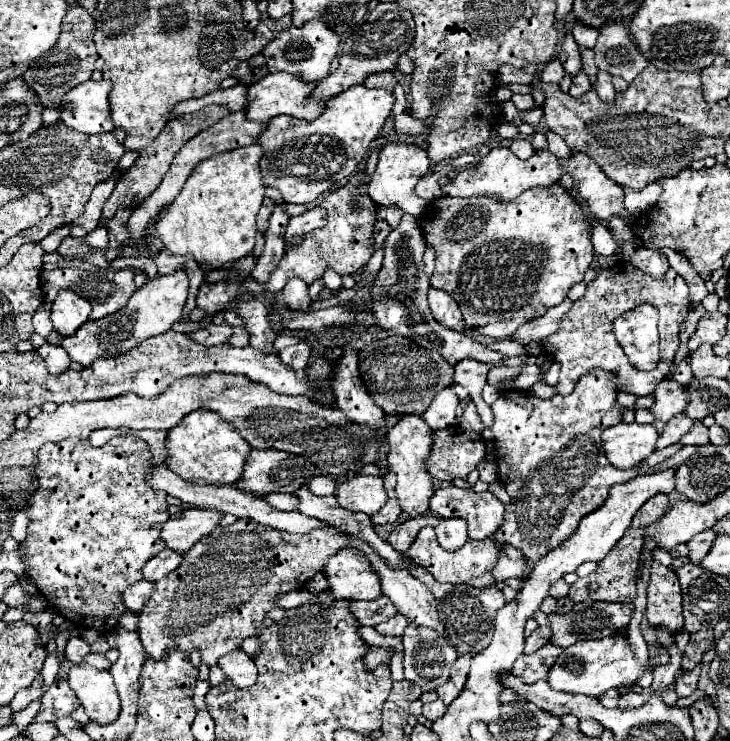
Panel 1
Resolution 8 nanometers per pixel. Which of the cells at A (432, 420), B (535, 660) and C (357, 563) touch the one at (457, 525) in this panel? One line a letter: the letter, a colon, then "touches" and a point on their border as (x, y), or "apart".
A: apart
B: apart
C: apart

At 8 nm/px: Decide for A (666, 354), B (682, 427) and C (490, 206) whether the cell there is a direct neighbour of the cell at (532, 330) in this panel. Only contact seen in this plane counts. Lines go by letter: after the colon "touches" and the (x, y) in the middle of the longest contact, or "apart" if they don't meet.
A: touches (560, 323)
B: apart
C: touches (536, 317)

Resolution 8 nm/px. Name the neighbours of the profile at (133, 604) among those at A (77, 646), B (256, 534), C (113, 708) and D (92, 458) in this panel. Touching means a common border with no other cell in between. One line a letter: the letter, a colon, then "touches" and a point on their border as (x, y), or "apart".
A: apart
B: touches (149, 598)
C: apart
D: touches (125, 590)

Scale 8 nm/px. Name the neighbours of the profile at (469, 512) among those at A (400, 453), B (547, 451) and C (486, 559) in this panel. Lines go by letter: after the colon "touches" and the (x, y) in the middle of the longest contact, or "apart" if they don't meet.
A: touches (428, 500)
B: touches (502, 523)
C: touches (479, 539)

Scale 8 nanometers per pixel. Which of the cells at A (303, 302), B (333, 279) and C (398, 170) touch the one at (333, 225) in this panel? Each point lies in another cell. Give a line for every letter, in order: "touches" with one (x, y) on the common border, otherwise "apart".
A: touches (296, 277)
B: touches (333, 269)
C: touches (369, 196)

